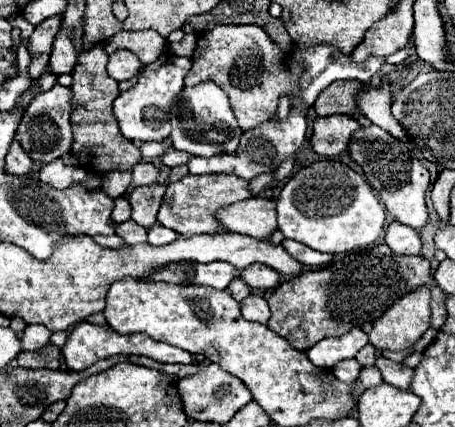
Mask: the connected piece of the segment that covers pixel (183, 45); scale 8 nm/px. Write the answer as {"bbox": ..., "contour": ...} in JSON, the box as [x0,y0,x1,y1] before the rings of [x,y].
{"bbox":[170,35,197,57],"contour":[[[185,35],[184,38],[177,43],[170,44],[170,50],[179,57],[192,57],[197,43],[197,36]]]}

